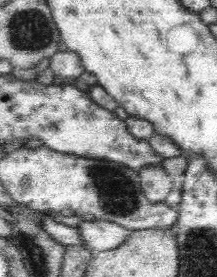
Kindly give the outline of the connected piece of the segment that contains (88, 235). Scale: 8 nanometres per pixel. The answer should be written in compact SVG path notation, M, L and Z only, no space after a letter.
M102 219L84 220L76 228L80 232L82 245L92 254L116 249L130 235L129 229L112 221Z

